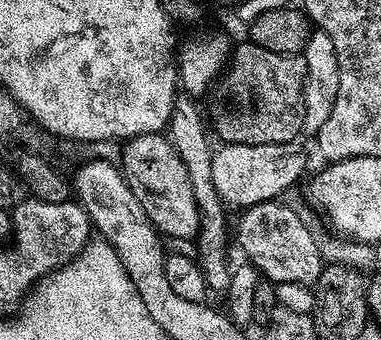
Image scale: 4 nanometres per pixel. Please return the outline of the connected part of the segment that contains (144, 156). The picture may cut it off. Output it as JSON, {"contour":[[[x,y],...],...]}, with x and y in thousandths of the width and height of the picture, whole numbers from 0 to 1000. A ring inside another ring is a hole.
{"contour":[[[383,391],[339,406],[323,426],[318,506],[412,682],[433,700],[512,706],[525,682],[525,609],[488,485],[449,412],[420,391]]]}

